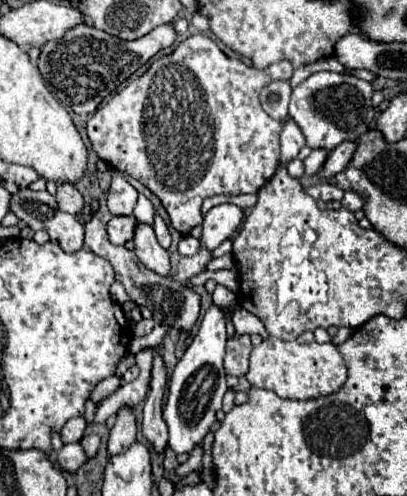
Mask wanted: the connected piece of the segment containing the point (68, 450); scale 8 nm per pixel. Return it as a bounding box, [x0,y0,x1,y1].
[56,443,86,471]

